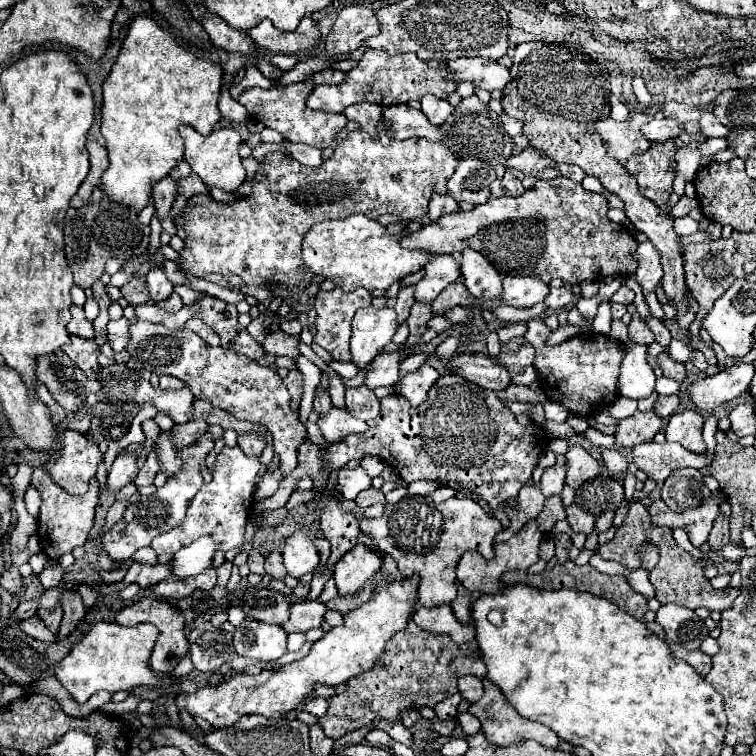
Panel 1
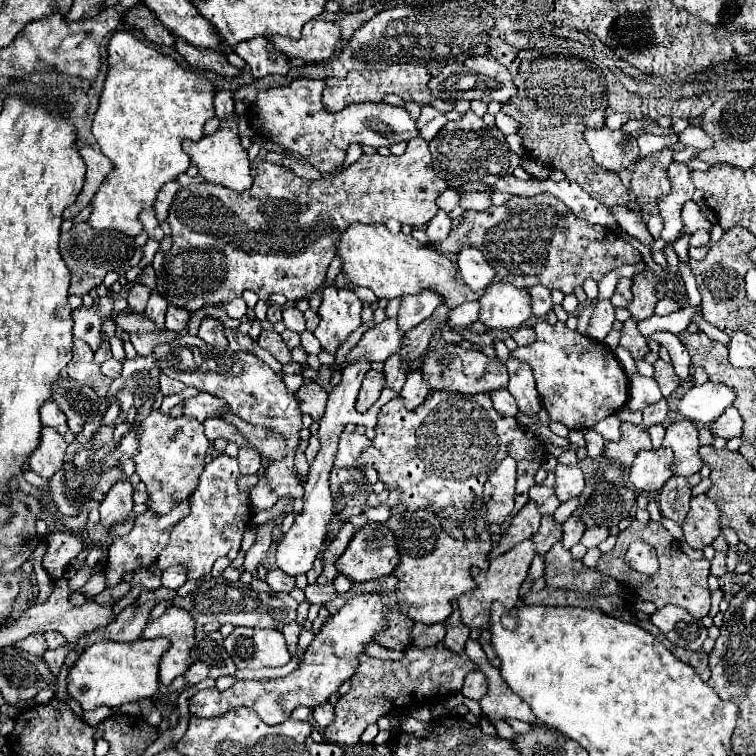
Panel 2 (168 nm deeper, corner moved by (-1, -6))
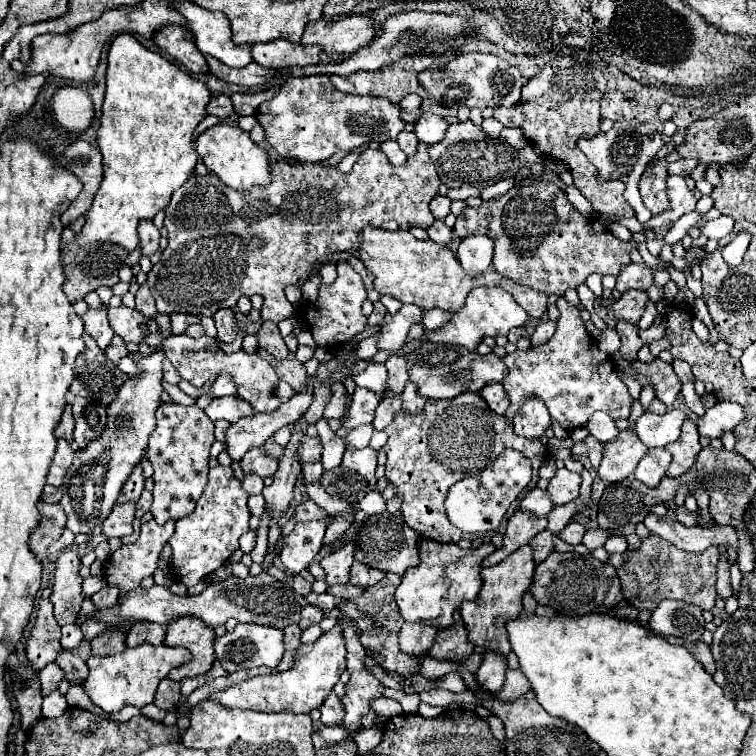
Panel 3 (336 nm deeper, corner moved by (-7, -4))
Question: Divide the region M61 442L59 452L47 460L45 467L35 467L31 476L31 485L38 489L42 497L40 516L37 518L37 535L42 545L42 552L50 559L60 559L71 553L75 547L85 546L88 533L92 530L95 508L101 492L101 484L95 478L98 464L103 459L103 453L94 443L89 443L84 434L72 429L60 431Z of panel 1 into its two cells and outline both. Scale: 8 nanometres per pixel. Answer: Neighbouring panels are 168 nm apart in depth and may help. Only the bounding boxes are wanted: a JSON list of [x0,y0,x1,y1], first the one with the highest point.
[[44,429,103,494],[31,466,101,559]]

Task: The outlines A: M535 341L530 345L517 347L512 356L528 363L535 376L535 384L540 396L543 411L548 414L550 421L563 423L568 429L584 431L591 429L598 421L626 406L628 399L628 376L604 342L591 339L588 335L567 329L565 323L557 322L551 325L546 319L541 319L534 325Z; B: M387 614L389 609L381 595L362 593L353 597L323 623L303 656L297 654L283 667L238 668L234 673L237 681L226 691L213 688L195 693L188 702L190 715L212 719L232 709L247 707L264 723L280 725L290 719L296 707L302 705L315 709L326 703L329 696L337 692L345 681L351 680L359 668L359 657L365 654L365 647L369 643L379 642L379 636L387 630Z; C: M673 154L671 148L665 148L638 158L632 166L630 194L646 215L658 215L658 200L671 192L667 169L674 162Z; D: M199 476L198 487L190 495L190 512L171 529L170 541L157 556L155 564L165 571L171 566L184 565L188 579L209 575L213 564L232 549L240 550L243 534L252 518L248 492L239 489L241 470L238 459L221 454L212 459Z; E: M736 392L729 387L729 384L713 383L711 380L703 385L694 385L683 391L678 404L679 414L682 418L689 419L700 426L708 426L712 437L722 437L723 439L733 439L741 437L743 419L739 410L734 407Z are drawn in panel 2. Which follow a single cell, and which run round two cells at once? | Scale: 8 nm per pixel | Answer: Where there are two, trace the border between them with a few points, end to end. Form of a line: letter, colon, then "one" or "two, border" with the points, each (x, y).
A: one
B: two, border (302, 656), (300, 663), (288, 674), (266, 679), (237, 680)
C: one
D: one
E: two, border (733, 406), (729, 406), (708, 426)

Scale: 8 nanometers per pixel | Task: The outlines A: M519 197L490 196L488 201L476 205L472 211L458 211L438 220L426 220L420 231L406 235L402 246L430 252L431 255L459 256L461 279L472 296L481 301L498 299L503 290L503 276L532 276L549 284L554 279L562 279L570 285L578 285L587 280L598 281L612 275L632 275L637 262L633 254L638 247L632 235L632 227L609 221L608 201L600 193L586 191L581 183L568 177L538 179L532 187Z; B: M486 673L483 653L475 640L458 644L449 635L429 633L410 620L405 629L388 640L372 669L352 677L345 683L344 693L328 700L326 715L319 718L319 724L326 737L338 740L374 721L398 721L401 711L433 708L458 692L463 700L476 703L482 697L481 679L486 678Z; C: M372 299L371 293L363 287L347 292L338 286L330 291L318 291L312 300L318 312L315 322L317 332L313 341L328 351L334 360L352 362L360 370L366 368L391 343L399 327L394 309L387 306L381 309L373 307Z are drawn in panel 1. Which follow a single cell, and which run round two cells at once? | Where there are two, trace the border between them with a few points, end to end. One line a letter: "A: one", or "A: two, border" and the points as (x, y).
A: two, border (459, 256), (467, 247), (474, 248), (502, 276)
B: two, border (480, 679), (474, 674), (464, 674), (457, 681), (459, 691)
C: two, border (370, 305), (361, 307), (350, 321), (351, 333), (348, 345), (352, 361)

